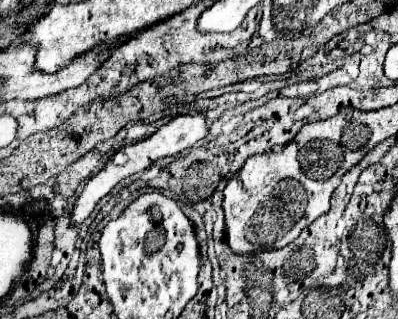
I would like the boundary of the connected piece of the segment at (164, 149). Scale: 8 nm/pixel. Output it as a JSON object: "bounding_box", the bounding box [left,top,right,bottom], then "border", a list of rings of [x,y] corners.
{"bounding_box":[70,114,208,226],"border":[[[194,114],[194,116],[178,116],[174,120],[170,120],[168,124],[160,126],[152,136],[148,136],[146,140],[140,140],[140,142],[134,142],[134,144],[128,144],[128,146],[122,146],[108,162],[106,166],[96,172],[84,186],[82,194],[78,196],[76,204],[74,204],[74,210],[70,214],[70,220],[72,220],[72,226],[80,226],[88,216],[90,212],[94,210],[94,206],[124,178],[148,168],[152,162],[156,162],[158,158],[164,158],[164,156],[176,156],[178,152],[190,148],[192,144],[196,144],[198,140],[202,140],[204,136],[208,134],[208,124],[204,120],[202,114]]]}

